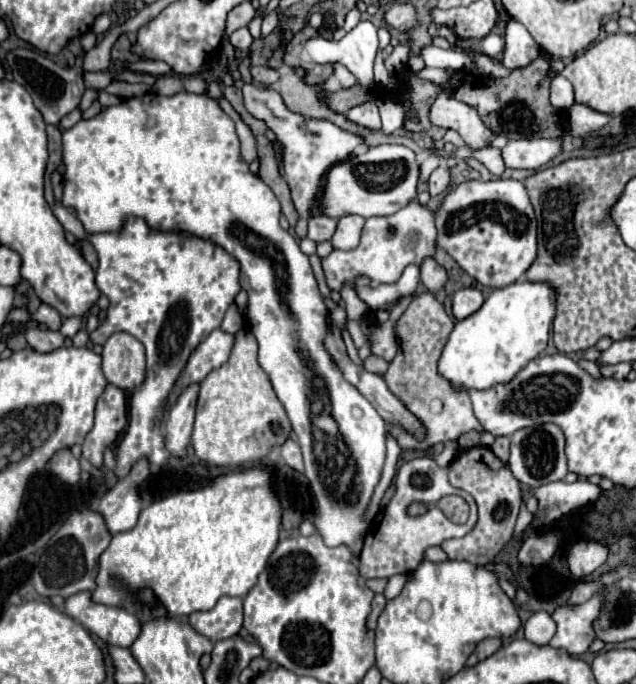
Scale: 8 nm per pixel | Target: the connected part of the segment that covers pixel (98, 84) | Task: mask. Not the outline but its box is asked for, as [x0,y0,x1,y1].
[83,71,111,89]

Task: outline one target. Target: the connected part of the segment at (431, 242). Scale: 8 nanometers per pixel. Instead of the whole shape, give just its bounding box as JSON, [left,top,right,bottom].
[323,201,437,291]

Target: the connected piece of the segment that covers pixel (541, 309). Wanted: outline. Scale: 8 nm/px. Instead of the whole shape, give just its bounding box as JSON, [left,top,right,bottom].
[437,283,555,391]

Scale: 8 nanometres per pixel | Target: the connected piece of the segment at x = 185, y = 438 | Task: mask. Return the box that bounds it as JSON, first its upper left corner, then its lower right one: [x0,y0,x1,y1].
[167,383,199,457]

